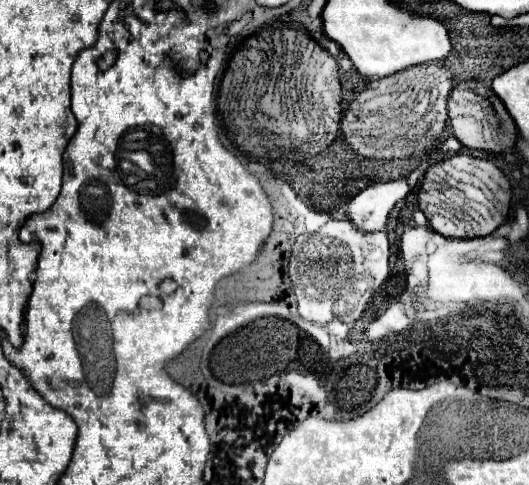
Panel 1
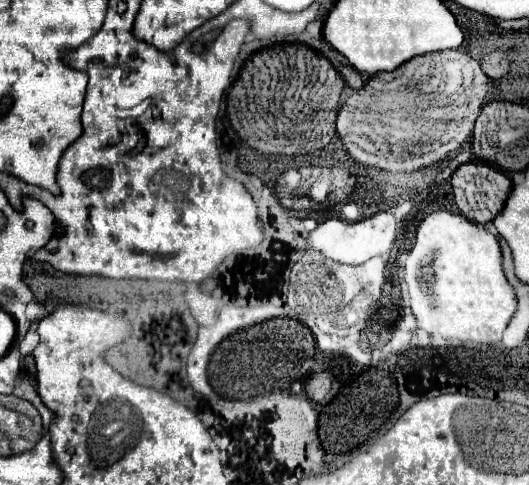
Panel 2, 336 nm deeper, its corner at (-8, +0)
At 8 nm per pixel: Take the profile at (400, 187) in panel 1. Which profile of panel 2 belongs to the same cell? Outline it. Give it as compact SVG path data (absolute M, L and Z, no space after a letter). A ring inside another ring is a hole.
M390 210L376 212L370 218L364 218L360 222L344 222L344 224L336 224L336 226L320 224L308 236L308 244L314 250L322 252L326 258L332 258L332 260L344 262L344 264L362 264L362 262L370 260L372 256L384 254L394 246L394 240L396 240L396 218Z

